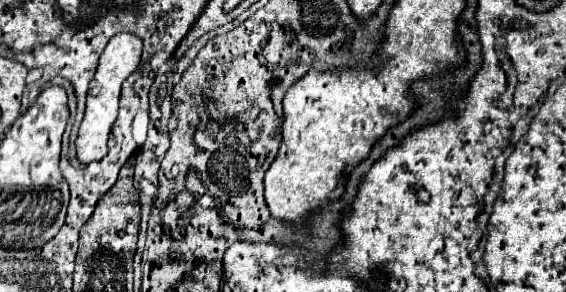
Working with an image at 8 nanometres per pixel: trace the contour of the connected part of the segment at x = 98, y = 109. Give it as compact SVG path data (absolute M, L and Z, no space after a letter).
M132 33L114 35L108 41L106 49L102 51L96 75L90 83L88 101L86 101L86 115L84 115L84 121L80 125L78 139L76 139L76 153L78 153L80 163L88 165L90 161L102 161L108 155L108 137L110 137L110 129L112 129L116 115L118 115L120 89L122 89L122 83L128 79L128 75L138 69L140 57L142 57L142 39L132 35Z

